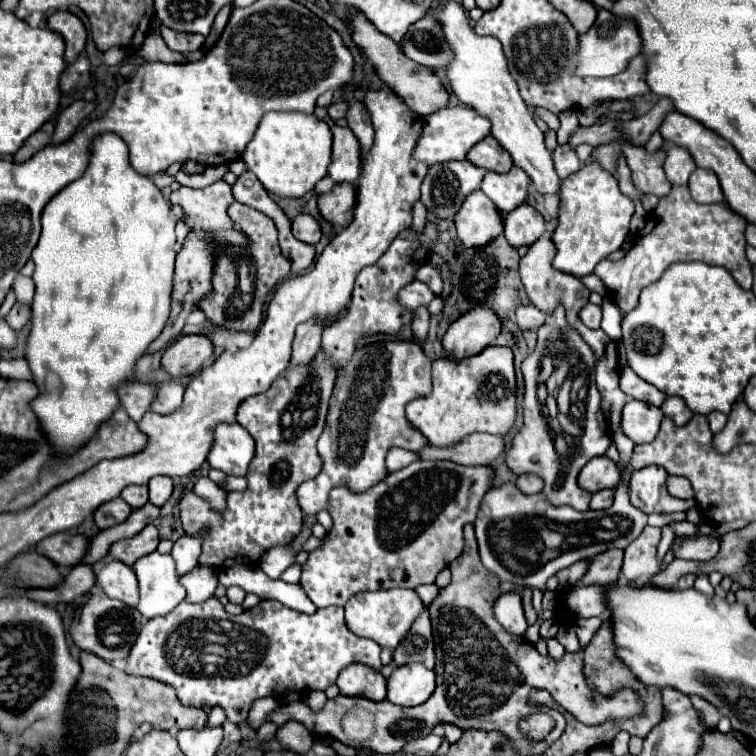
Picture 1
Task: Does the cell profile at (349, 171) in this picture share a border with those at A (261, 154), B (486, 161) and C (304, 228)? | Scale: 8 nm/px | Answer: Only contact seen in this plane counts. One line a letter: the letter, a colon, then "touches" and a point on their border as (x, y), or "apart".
A: touches (331, 151)
B: apart
C: apart

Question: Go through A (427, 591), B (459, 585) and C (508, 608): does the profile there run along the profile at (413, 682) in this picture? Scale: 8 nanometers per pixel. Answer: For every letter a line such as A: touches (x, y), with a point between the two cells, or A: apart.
A: apart
B: touches (417, 704)
C: apart

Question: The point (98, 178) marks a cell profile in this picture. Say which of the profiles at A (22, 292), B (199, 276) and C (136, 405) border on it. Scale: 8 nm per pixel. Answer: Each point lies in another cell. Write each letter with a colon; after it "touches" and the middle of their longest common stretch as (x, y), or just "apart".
A: touches (33, 290)
B: touches (171, 296)
C: touches (118, 395)

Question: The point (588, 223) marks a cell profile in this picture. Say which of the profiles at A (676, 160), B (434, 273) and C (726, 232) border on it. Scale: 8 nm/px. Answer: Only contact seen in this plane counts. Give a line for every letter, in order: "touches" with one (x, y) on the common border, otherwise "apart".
A: apart
B: apart
C: touches (598, 263)

